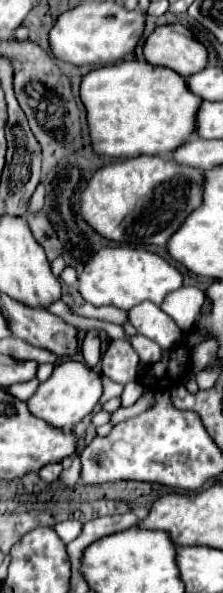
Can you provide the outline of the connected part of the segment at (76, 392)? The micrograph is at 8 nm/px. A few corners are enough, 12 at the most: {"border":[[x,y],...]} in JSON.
{"border":[[54,367],[26,401],[34,417],[70,429],[102,395],[100,373]]}

